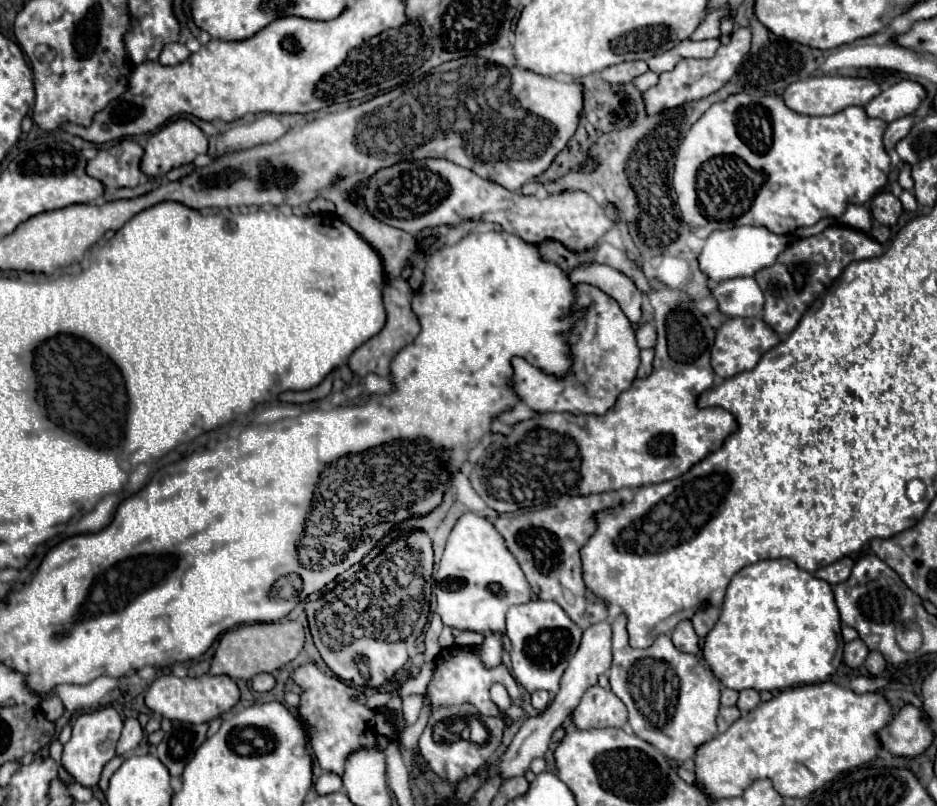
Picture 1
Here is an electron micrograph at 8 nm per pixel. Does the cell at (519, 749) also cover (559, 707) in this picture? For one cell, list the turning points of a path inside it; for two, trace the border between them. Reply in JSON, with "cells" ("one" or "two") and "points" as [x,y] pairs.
{"cells":"one","points":[[543,732]]}

